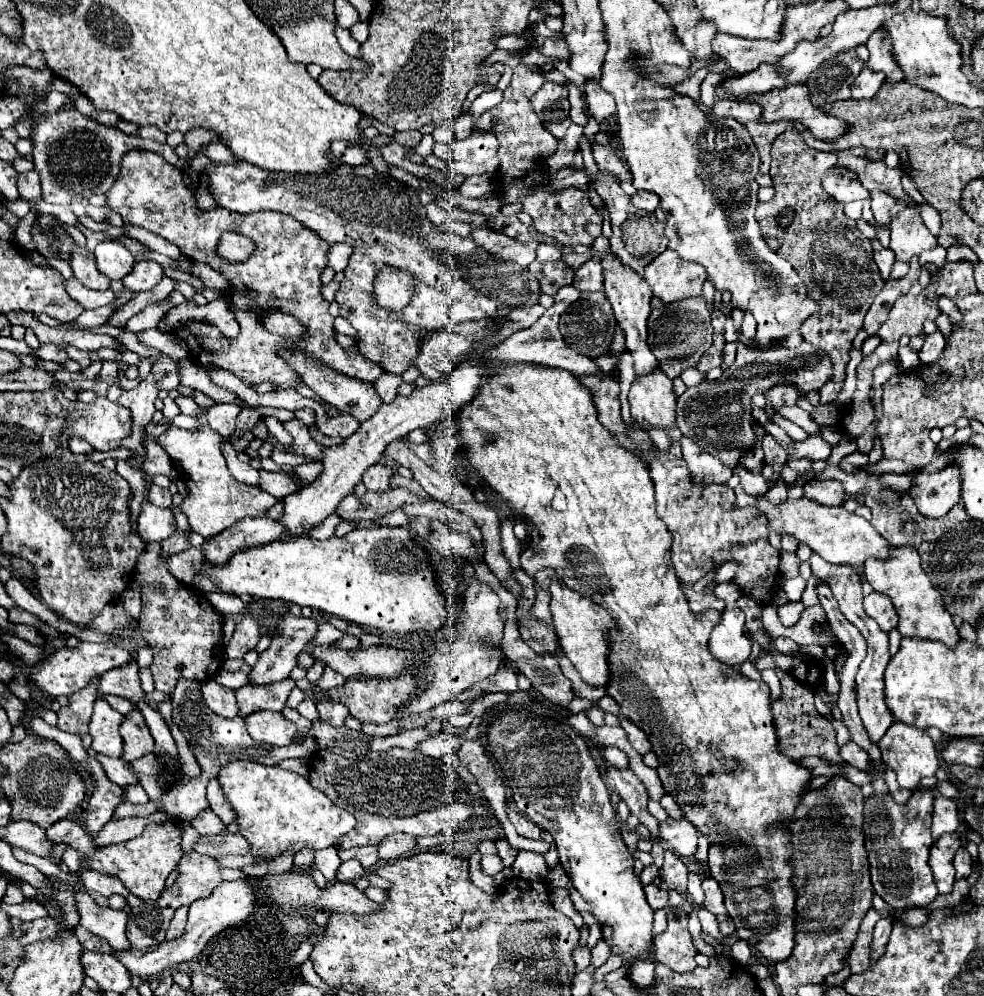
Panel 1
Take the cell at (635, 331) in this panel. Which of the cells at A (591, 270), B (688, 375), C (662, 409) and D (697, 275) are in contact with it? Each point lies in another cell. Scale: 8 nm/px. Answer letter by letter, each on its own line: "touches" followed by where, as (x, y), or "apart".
A: touches (602, 272)
B: apart
C: touches (648, 372)
D: touches (648, 284)

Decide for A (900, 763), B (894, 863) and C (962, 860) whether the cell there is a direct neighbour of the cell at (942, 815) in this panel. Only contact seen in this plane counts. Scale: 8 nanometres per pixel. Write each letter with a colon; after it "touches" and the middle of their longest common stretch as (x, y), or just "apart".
A: apart
B: touches (931, 819)
C: apart

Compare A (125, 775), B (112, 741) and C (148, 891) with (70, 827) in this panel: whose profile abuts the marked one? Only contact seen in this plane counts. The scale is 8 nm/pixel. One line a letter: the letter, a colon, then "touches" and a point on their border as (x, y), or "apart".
A: apart
B: apart
C: touches (90, 855)

